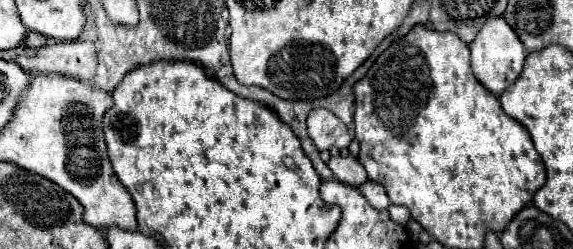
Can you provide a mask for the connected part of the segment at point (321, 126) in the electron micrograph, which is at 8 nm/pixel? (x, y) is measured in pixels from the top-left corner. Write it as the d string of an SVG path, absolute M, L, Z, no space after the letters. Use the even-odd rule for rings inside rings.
M316 108L308 114L308 134L318 150L328 150L332 146L344 150L352 140L348 128L330 110L324 108Z

